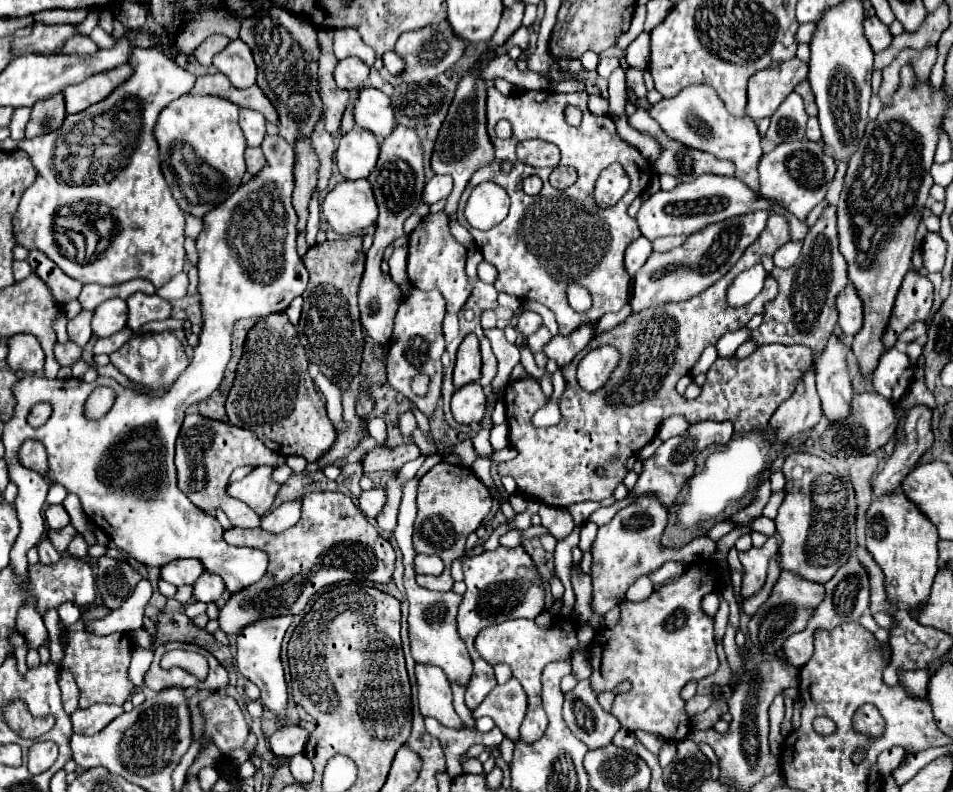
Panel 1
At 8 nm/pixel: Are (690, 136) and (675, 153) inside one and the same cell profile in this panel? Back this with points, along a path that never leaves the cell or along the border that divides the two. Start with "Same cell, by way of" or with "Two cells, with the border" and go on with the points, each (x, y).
Two cells, with the border (658, 125), (660, 125), (669, 140), (679, 141), (682, 145), (686, 145), (686, 147), (711, 153), (720, 159), (733, 161), (735, 176)

